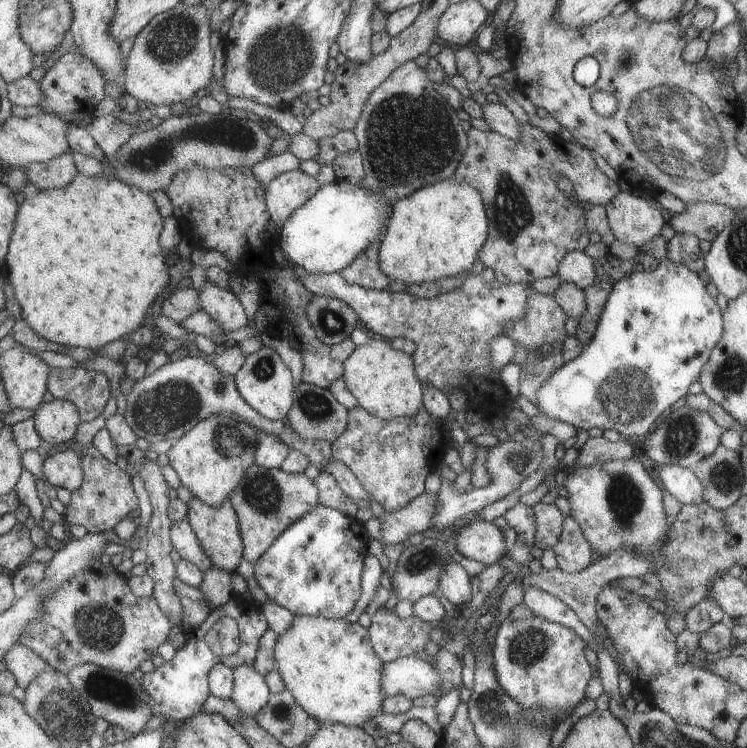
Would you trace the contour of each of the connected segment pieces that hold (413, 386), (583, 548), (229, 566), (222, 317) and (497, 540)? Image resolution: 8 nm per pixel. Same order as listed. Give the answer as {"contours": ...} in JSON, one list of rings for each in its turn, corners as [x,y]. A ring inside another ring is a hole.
{"contours":[[[[371,335],[368,344],[356,346],[348,358],[343,375],[348,390],[356,397],[360,407],[374,417],[391,420],[407,417],[412,419],[423,408],[422,384],[414,374],[412,355],[390,348],[386,340]]],[[[571,518],[563,519],[562,535],[552,547],[558,561],[558,569],[566,573],[576,573],[586,569],[591,563],[591,547],[583,538],[579,525]]],[[[194,496],[188,503],[188,515],[186,520],[190,522],[191,528],[195,530],[204,553],[214,562],[213,566],[228,573],[236,572],[243,558],[244,544],[241,536],[238,514],[229,502],[229,499],[221,505],[221,508],[211,508],[203,501]]],[[[207,282],[207,286],[199,294],[199,300],[201,308],[208,312],[226,332],[248,326],[244,308],[229,289]]],[[[477,520],[459,530],[456,537],[457,550],[464,557],[488,567],[504,557],[505,538],[506,534],[492,522]]]]}

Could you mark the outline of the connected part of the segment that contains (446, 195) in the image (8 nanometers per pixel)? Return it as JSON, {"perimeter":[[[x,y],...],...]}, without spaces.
{"perimeter":[[[447,179],[395,202],[393,216],[379,242],[379,268],[386,277],[406,285],[466,275],[488,234],[489,221],[481,195],[471,185]]]}

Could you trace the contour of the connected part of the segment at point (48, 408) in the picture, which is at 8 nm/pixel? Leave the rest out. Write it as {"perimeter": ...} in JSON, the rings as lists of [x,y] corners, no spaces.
{"perimeter":[[[55,399],[36,409],[35,428],[42,441],[50,446],[72,441],[80,424],[76,406],[68,400]]]}

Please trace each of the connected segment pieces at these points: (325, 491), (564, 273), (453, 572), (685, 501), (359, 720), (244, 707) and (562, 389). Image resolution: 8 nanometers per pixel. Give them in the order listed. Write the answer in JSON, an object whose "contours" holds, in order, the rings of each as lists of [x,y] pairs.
{"contours":[[[[323,470],[313,482],[319,491],[320,505],[336,510],[352,519],[356,518],[356,514],[359,511],[357,504],[344,495],[332,475]]],[[[583,250],[568,252],[559,265],[557,276],[562,283],[577,285],[577,288],[582,290],[592,287],[597,279],[592,260],[590,256],[584,254]]],[[[451,558],[441,575],[439,592],[455,607],[466,605],[473,596],[472,578]]],[[[677,465],[658,467],[664,488],[682,505],[698,505],[704,502],[704,486],[692,468]]],[[[296,615],[292,625],[278,636],[275,645],[276,671],[281,675],[285,688],[299,706],[316,721],[364,728],[369,721],[383,712],[386,696],[381,683],[385,664],[371,644],[370,630],[358,623],[348,623],[343,619]]],[[[241,665],[233,670],[232,701],[243,715],[256,717],[267,706],[271,696],[265,678],[253,666]]],[[[664,258],[661,264],[650,270],[643,272],[634,272],[632,275],[620,279],[615,284],[611,299],[607,301],[606,310],[602,319],[599,321],[599,327],[593,337],[590,345],[584,347],[584,351],[580,356],[575,357],[571,362],[565,363],[541,388],[537,393],[539,398],[538,405],[536,405],[541,413],[545,413],[549,418],[557,419],[558,421],[569,423],[570,425],[588,431],[593,427],[599,427],[602,430],[614,429],[622,436],[640,438],[644,436],[648,430],[652,430],[652,424],[656,422],[656,418],[662,414],[664,408],[668,408],[672,402],[678,401],[682,398],[688,390],[688,386],[698,381],[702,375],[703,368],[707,365],[707,361],[711,357],[711,353],[719,345],[719,341],[723,339],[722,335],[722,312],[716,304],[716,300],[708,294],[704,282],[700,280],[698,274],[694,274],[691,269],[688,269],[682,264],[675,264],[670,260]]]]}

